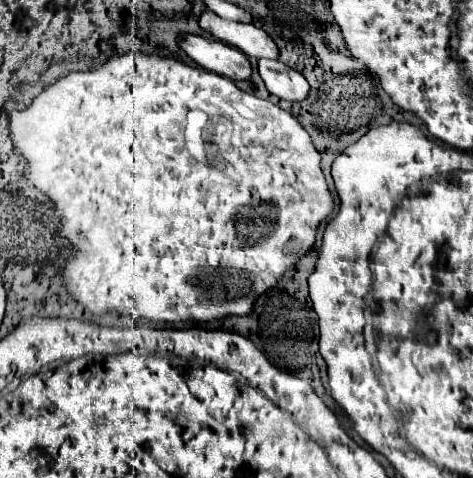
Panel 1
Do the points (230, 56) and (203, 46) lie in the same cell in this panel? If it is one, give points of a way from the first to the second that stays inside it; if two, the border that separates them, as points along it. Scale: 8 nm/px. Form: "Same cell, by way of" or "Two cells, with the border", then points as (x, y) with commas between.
Same cell, by way of (217, 50)

